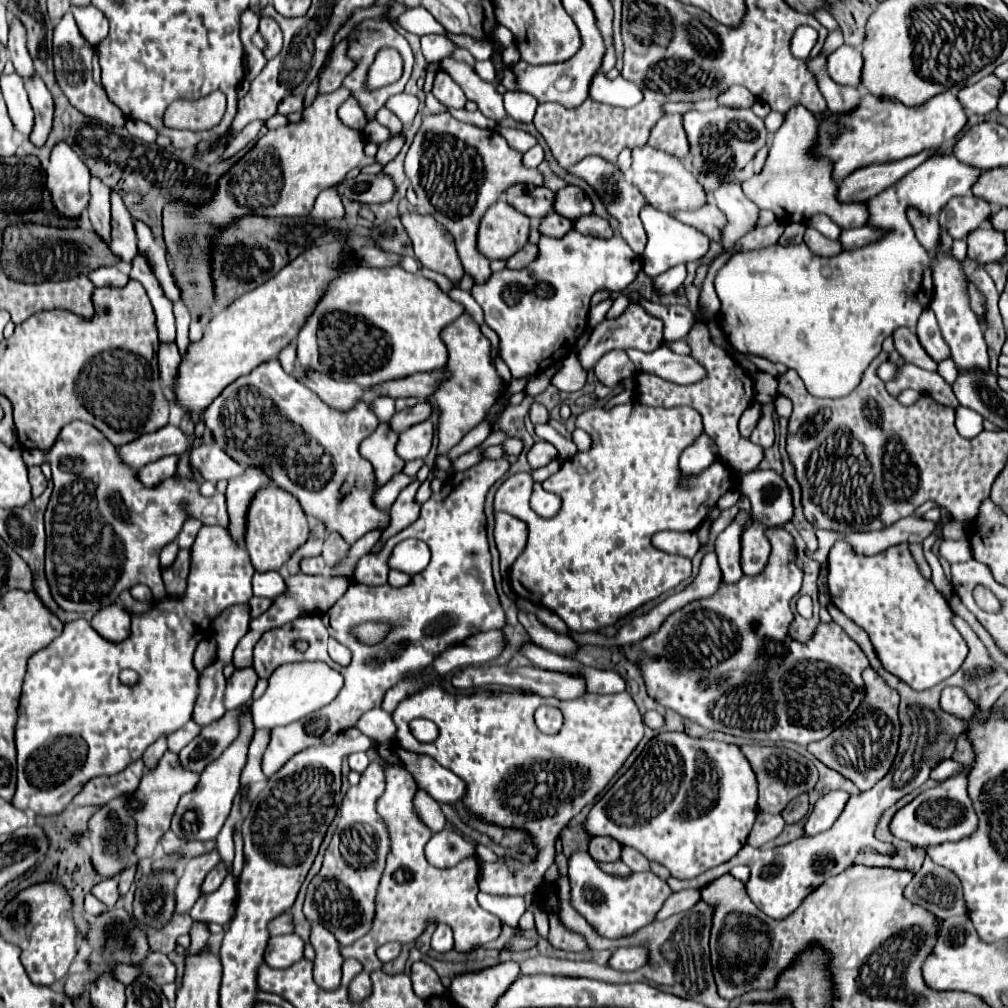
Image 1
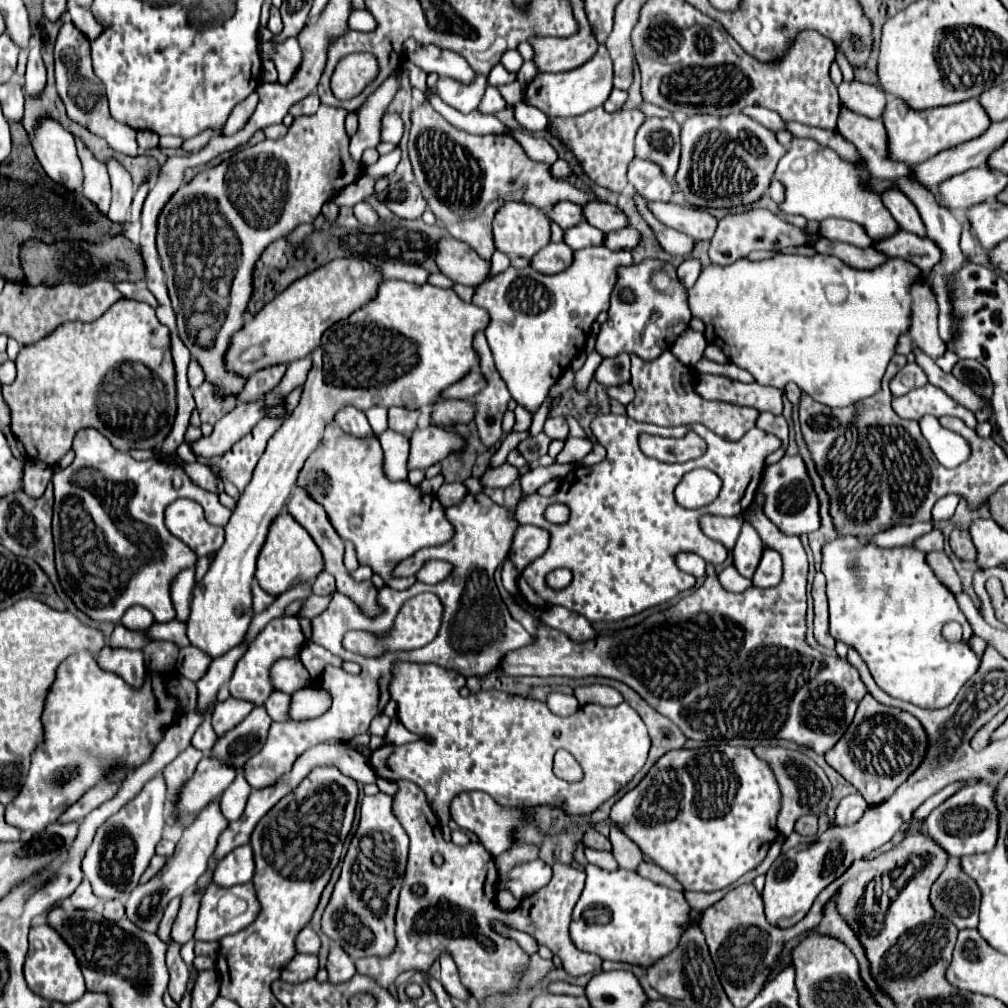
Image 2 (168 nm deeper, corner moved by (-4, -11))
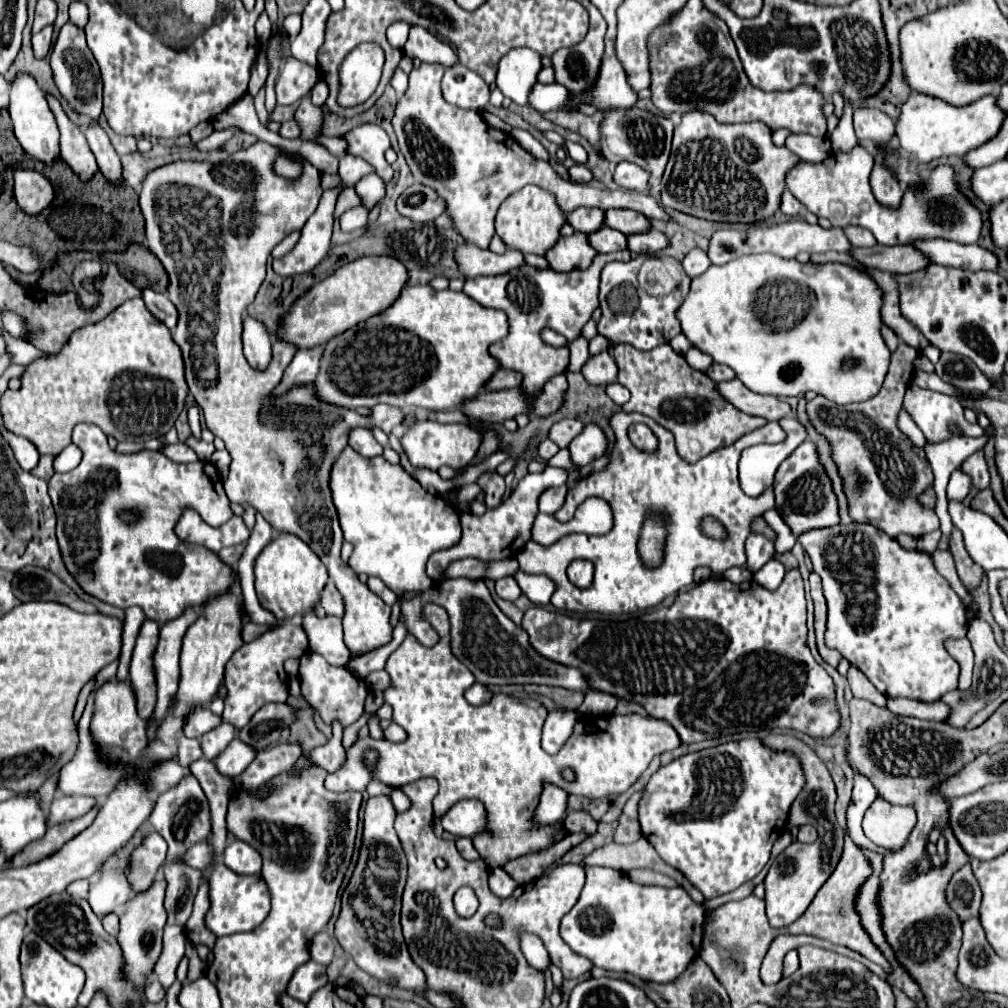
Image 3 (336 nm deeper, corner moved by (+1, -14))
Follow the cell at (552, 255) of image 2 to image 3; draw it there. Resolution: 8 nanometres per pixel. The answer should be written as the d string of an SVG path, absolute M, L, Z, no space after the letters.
M574 233L572 237L560 237L558 243L546 253L550 267L554 271L572 271L584 269L596 257L596 249L588 243L586 233Z

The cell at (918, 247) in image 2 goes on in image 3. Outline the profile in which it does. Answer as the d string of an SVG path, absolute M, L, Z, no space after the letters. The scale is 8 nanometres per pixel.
M930 239L930 241L916 241L916 249L920 249L932 263L946 265L946 267L960 267L968 271L980 271L980 269L998 269L998 257L980 247L980 245L960 245L944 239Z

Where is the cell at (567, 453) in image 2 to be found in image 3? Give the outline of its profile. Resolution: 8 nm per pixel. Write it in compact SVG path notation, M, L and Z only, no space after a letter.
M592 423L584 427L584 431L570 443L568 449L572 453L572 461L584 467L608 451L608 439L604 431Z

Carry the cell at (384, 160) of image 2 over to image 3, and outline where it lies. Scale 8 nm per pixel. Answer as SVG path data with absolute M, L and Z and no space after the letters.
M372 173L372 175L366 175L364 179L360 179L356 185L354 185L354 191L360 195L360 201L362 201L362 207L366 207L368 211L382 203L384 199L384 181Z

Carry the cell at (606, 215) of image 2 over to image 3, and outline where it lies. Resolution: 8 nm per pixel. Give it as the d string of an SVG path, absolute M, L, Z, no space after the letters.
M610 209L606 211L606 225L612 229L618 229L626 235L636 235L636 233L644 233L646 229L650 229L650 221L646 215L640 215L636 211L628 211L628 209Z

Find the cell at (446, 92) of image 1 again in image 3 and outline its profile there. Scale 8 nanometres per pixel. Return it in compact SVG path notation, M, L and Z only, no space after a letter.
M456 63L456 67L448 67L444 73L442 95L456 107L482 111L488 105L490 87L484 83L484 79L480 79L480 75Z

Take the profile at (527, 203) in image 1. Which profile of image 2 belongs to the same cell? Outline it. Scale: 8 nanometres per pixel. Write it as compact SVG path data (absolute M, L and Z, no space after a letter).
M569 200L553 204L551 210L547 212L547 216L551 218L551 222L559 224L563 230L565 230L565 228L571 228L571 226L577 226L577 224L583 220L581 206L579 206L579 204L573 204L573 202L569 202Z

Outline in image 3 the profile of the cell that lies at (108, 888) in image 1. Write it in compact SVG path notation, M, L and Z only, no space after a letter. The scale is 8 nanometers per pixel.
M116 913L106 915L106 917L102 919L102 925L104 925L104 929L106 929L112 937L116 937L118 931L120 931L120 921L118 921L118 915L116 915Z

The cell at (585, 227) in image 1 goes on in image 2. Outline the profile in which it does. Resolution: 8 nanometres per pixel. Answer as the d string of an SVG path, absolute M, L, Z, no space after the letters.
M623 228L605 236L605 244L611 250L631 250L639 244L639 232L635 228Z

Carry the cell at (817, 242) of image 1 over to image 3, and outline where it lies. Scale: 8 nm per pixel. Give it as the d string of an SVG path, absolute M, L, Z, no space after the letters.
M874 245L870 249L854 249L852 257L866 267L876 267L888 273L914 273L930 265L928 257L912 245Z

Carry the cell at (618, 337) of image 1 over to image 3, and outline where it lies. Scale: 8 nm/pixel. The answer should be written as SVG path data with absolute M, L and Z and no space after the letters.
M638 255L628 263L612 261L602 269L602 283L600 283L602 319L598 321L598 333L604 335L612 347L618 343L630 343L640 351L650 351L658 345L668 343L672 337L680 333L680 323L674 315L676 309L682 305L684 297L688 295L690 277L682 271L682 283L670 295L664 297L648 295L638 283L638 269L646 259L648 255Z

